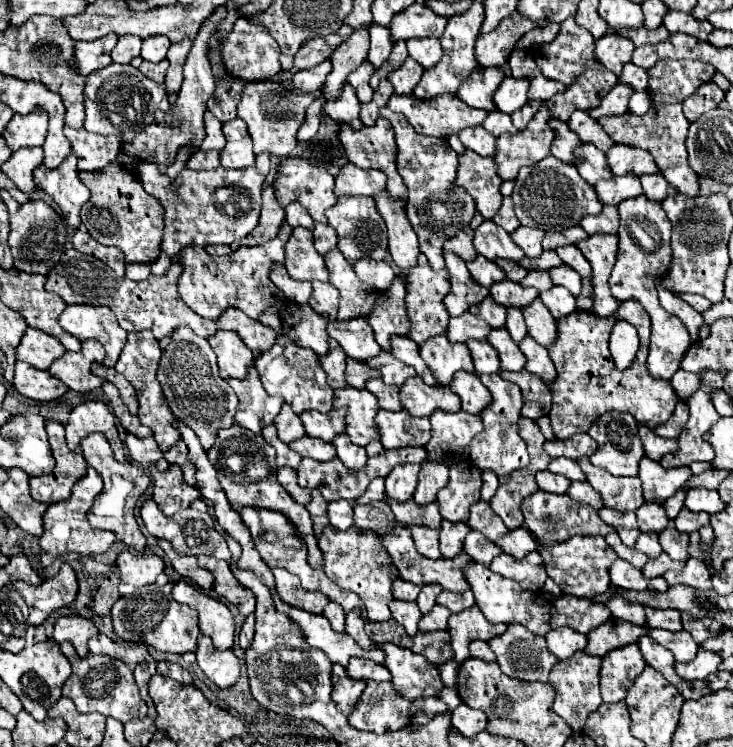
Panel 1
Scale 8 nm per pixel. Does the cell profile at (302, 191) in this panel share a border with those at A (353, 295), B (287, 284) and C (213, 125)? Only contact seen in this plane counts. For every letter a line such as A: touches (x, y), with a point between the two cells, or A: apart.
A: apart
B: apart
C: apart

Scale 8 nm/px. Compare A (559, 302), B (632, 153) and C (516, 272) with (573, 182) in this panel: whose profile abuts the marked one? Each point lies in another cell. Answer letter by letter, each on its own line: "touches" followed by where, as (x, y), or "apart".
A: apart
B: apart
C: apart

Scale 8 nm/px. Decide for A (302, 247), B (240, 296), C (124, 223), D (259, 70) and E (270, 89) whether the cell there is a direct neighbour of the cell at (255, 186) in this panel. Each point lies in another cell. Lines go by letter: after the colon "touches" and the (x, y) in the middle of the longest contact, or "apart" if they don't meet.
A: apart
B: touches (190, 245)
C: touches (161, 205)
D: apart
E: touches (264, 152)

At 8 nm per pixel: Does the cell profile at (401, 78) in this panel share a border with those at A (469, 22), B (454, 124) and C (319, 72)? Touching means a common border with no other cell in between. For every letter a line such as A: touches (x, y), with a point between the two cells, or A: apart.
A: touches (418, 81)
B: touches (403, 94)
C: apart

